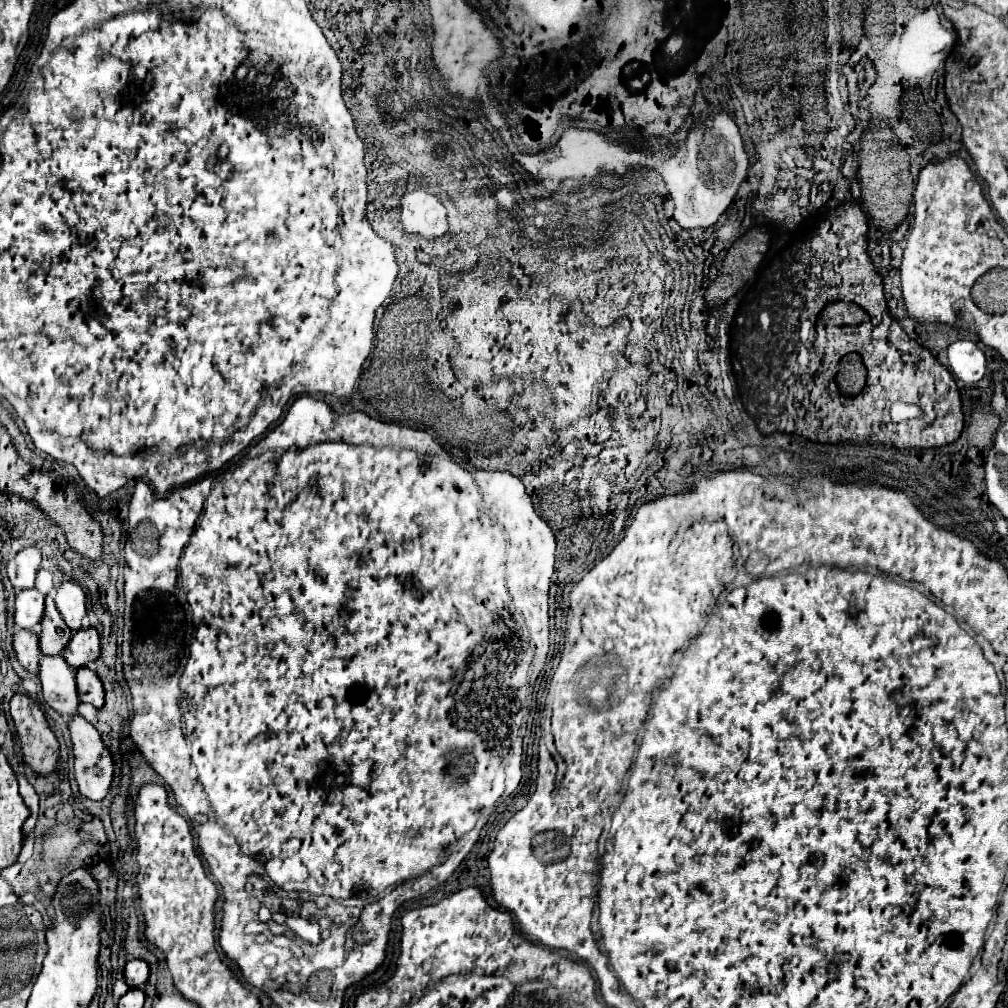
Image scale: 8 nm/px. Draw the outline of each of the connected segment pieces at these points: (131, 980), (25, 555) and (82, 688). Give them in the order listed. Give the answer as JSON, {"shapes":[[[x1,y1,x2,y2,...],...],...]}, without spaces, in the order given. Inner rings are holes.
{"shapes":[[[132,960,124,968,124,980,130,988,140,988,142,984,146,984,148,976,150,976,150,968,144,960]],[[36,546,22,548,6,566,8,580,12,582,14,588,24,590,24,588,34,588,34,578,40,568,40,552]],[[90,668,76,670,76,684,78,684,78,698,80,702,88,702,94,708,102,708,104,702,104,688,100,678]]]}

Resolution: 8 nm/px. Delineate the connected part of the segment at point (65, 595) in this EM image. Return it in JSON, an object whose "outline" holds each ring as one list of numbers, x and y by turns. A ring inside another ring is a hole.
{"outline":[[64,582,56,588,56,606,72,632,82,628,86,616,86,596,78,582]]}

